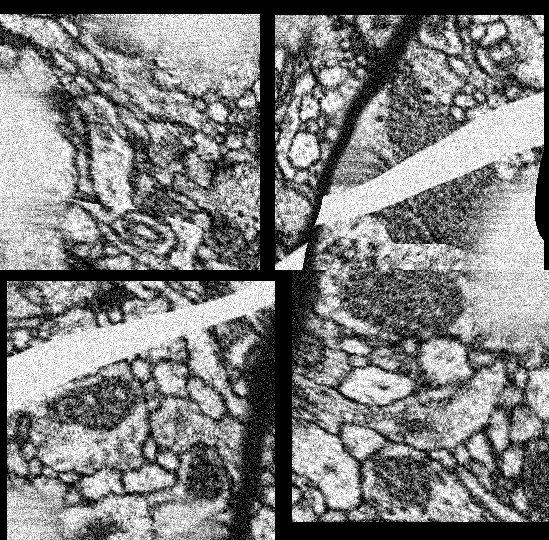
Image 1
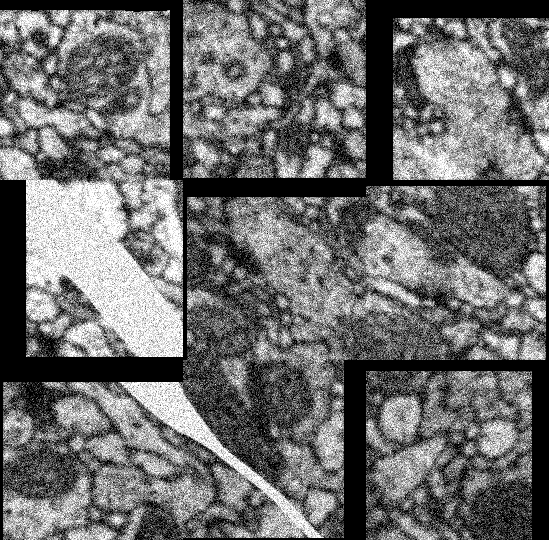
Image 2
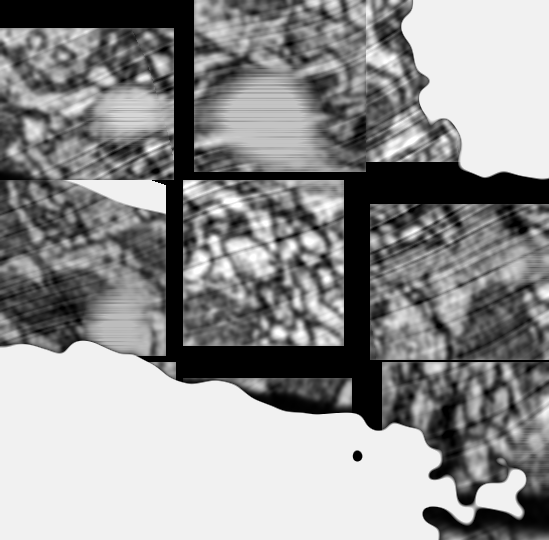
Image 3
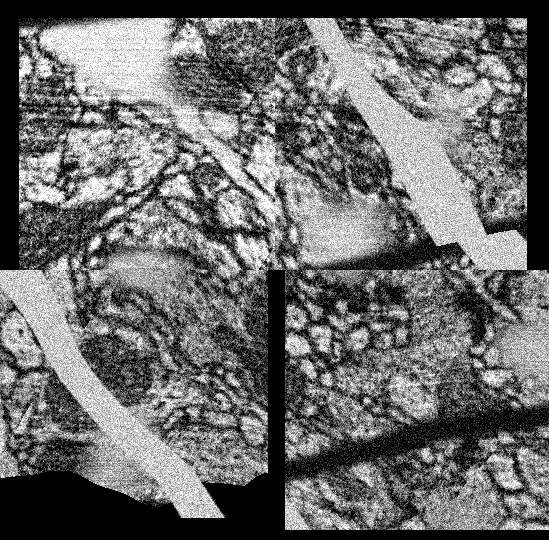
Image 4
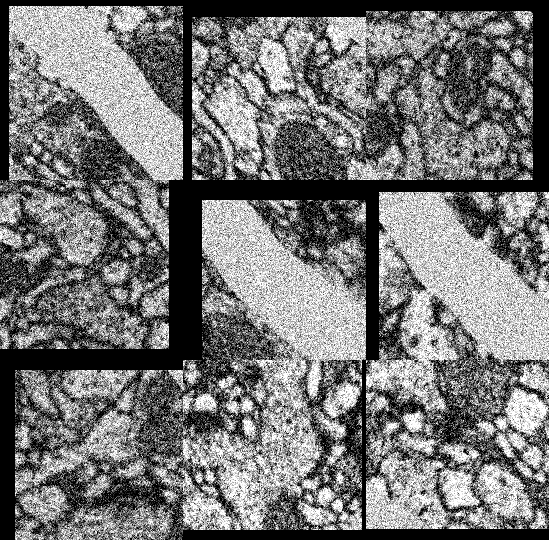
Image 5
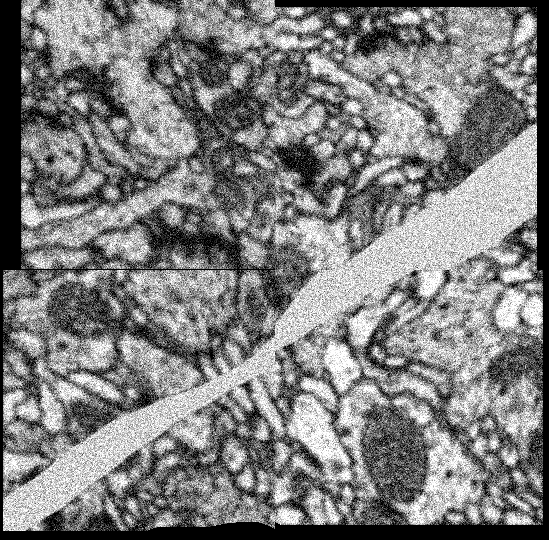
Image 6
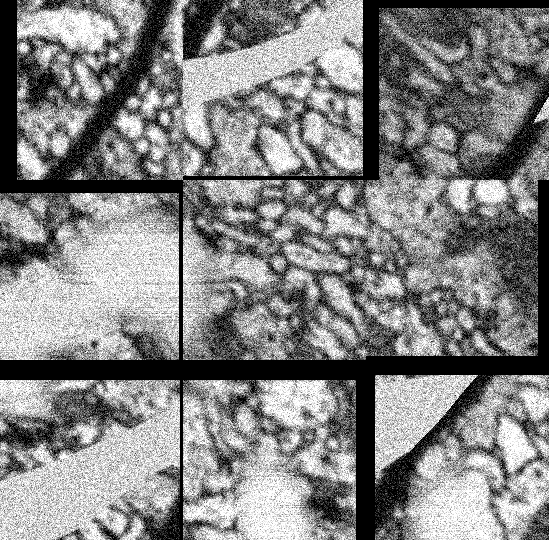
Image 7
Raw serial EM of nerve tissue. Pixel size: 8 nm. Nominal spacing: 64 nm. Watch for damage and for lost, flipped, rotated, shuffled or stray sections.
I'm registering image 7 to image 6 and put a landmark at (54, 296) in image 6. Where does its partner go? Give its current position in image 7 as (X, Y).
(52, 394)

